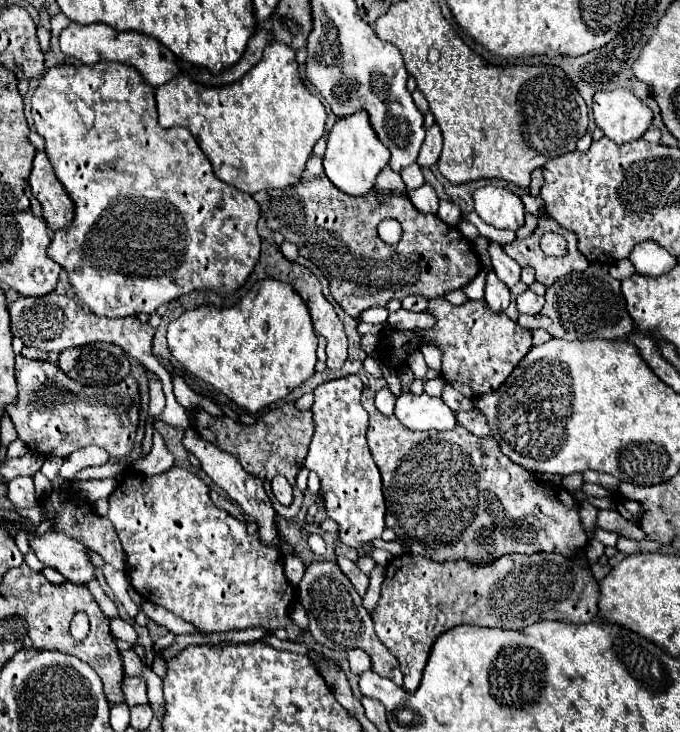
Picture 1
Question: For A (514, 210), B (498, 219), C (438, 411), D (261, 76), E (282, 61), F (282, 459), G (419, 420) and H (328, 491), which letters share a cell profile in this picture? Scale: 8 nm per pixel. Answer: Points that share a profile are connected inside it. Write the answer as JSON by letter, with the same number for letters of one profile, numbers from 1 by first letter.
{"A":1,"B":1,"C":2,"D":3,"E":3,"F":4,"G":2,"H":5}

